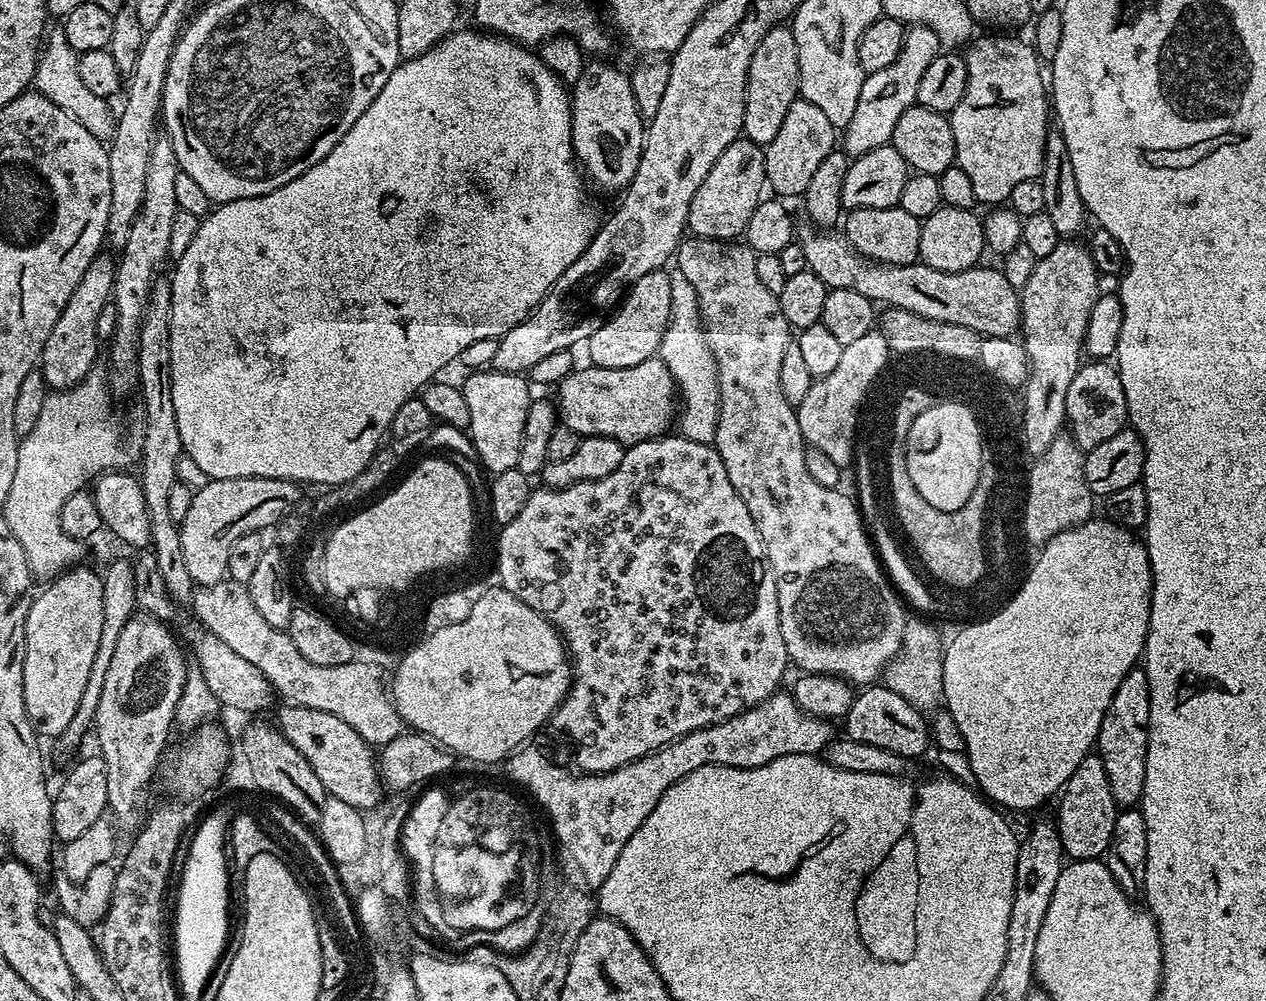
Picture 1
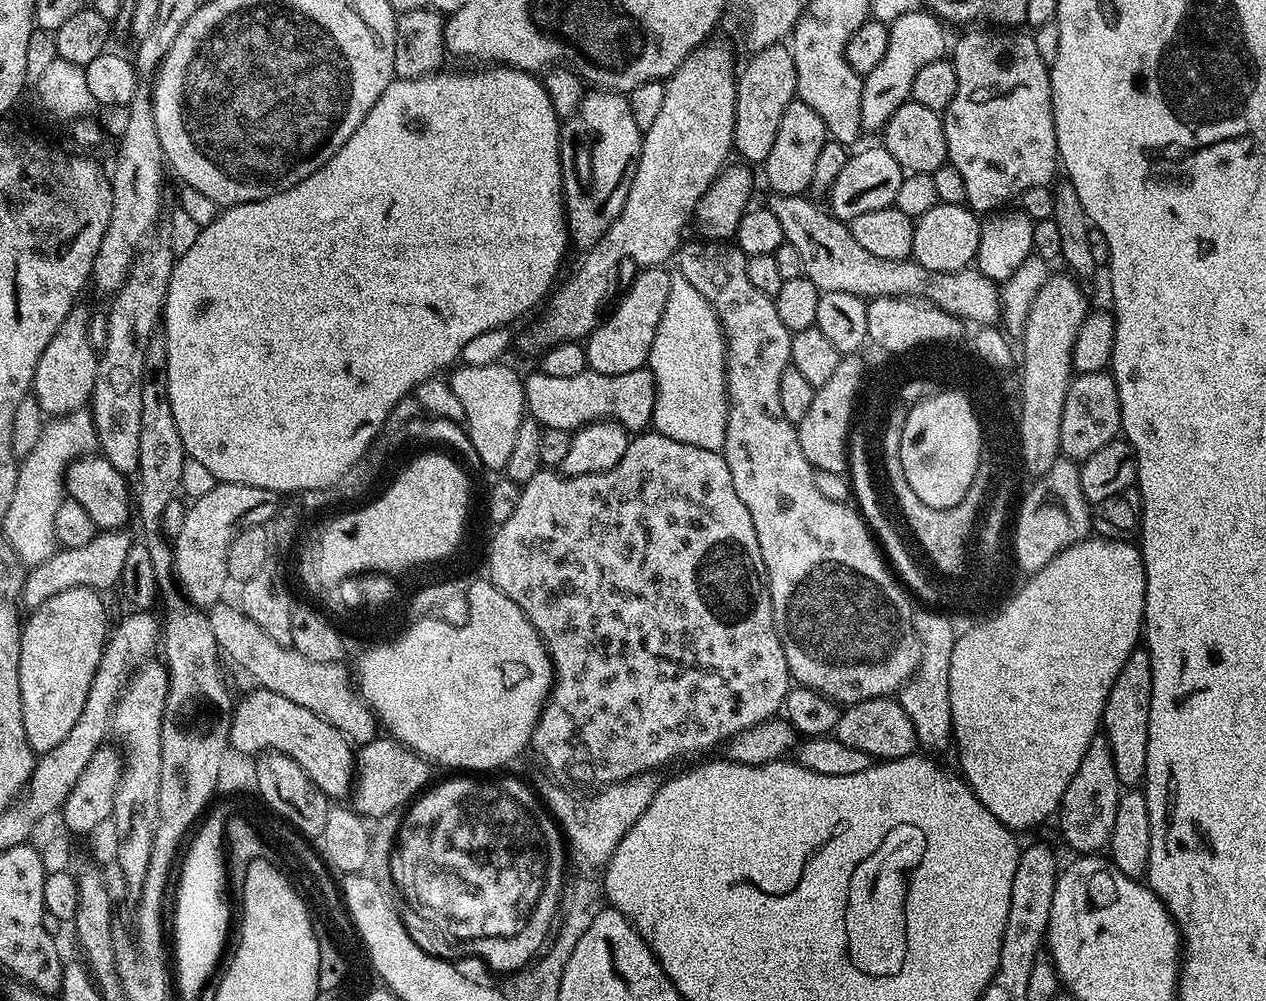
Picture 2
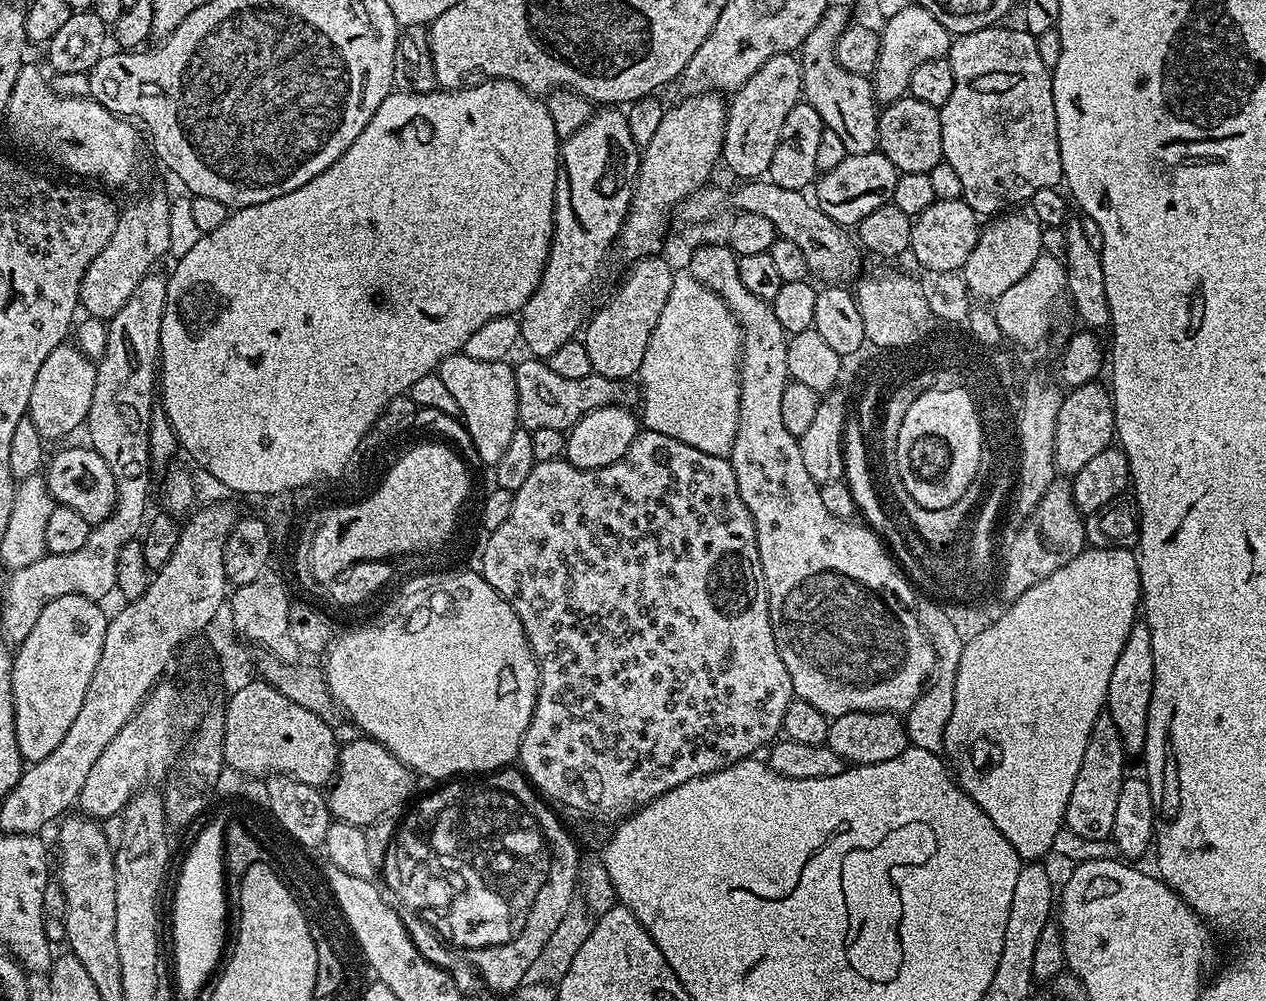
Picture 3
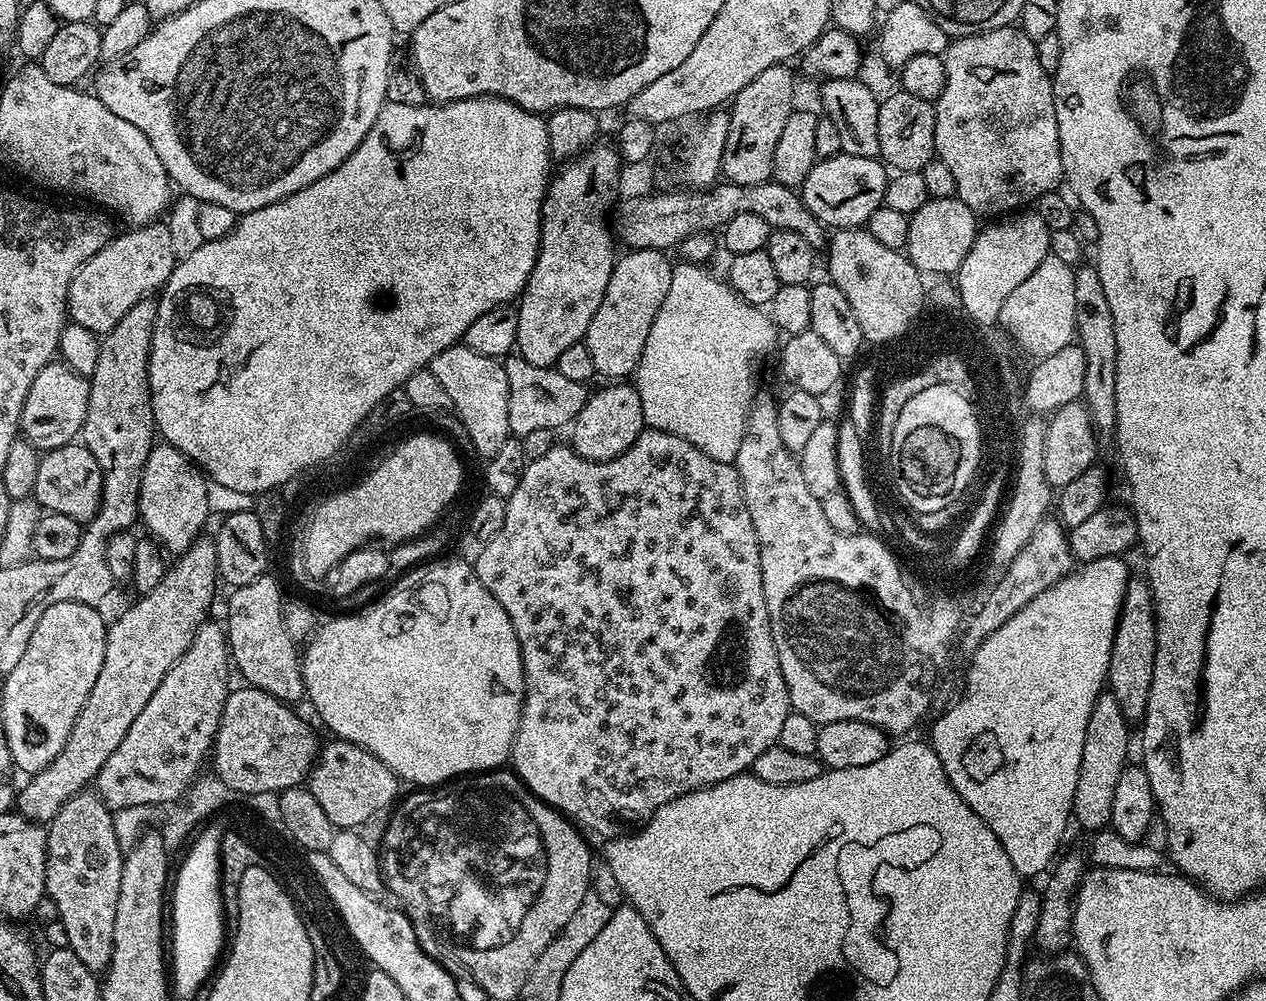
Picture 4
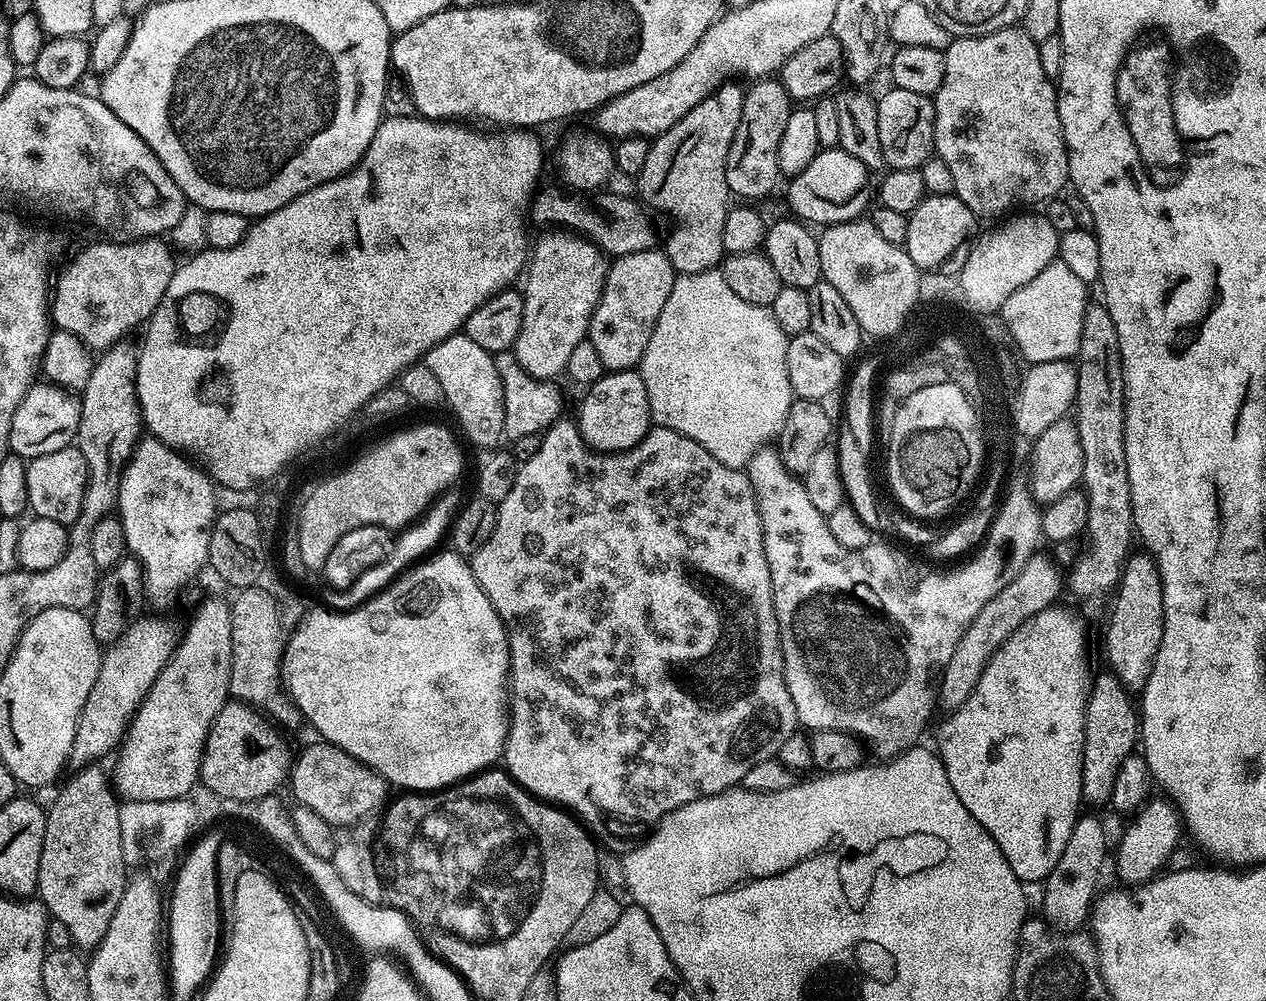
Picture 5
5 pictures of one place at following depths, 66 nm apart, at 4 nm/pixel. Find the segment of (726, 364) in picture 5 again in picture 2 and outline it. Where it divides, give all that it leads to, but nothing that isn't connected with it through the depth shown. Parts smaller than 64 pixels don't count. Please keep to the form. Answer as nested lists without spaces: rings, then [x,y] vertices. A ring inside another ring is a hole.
[[[678,270],[670,275],[666,310],[662,310],[646,367],[656,379],[651,427],[666,438],[674,438],[674,442],[720,452],[724,447],[728,417],[724,334],[710,302],[694,290]]]

